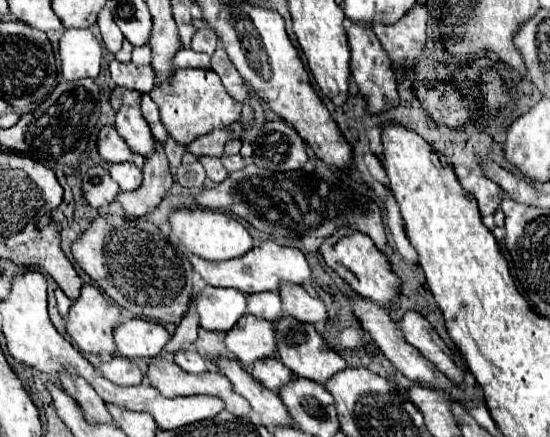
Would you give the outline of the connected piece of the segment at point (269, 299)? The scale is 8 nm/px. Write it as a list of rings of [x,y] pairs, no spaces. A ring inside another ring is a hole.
[[[254,293],[248,297],[248,313],[252,313],[258,319],[266,321],[278,321],[284,311],[282,311],[282,301],[278,293]]]

